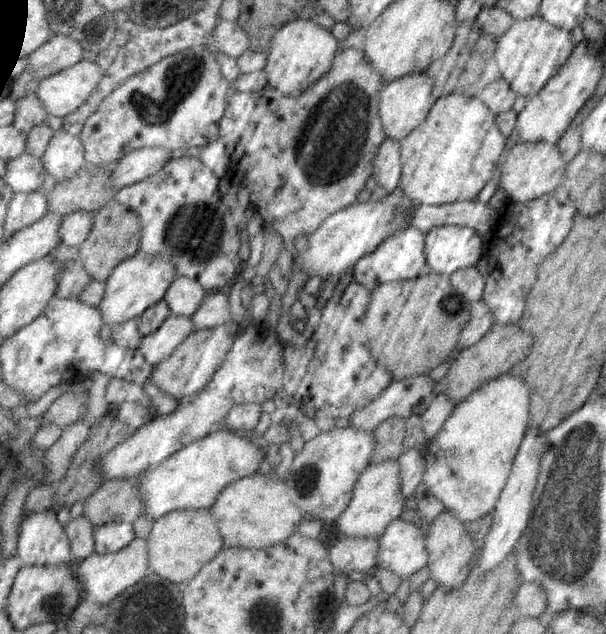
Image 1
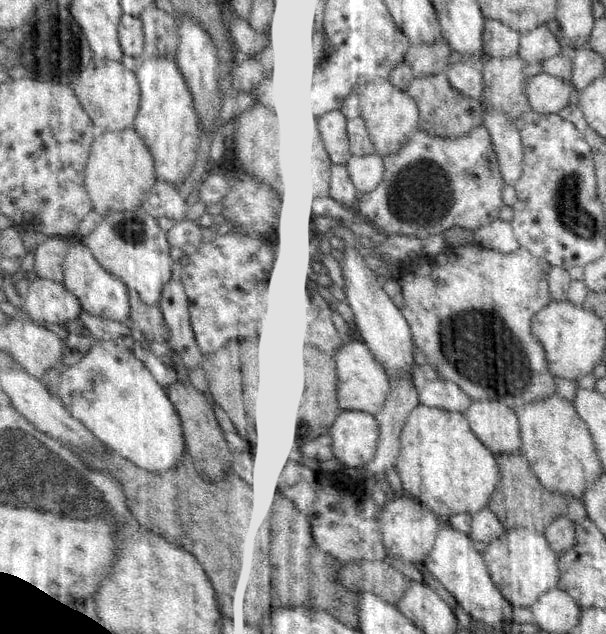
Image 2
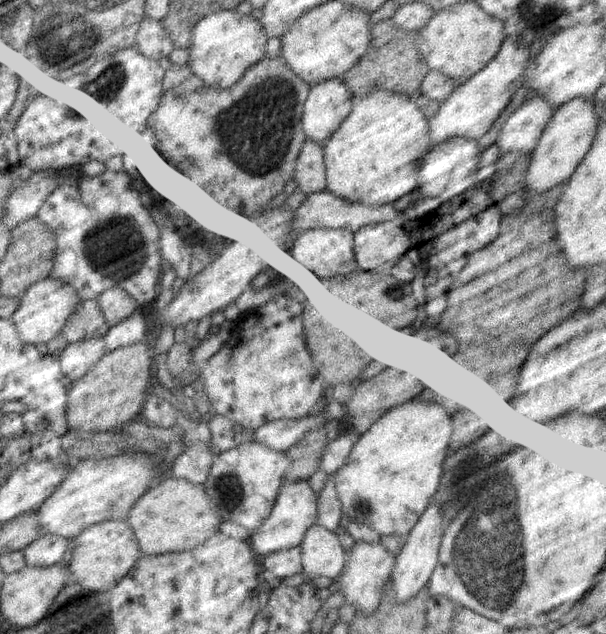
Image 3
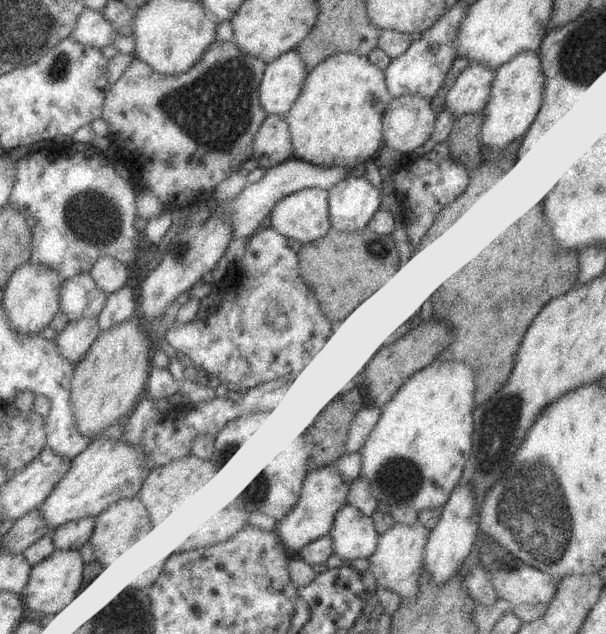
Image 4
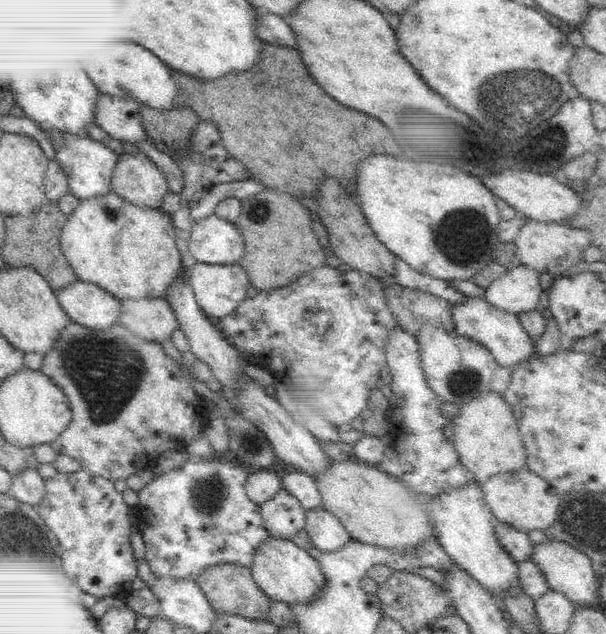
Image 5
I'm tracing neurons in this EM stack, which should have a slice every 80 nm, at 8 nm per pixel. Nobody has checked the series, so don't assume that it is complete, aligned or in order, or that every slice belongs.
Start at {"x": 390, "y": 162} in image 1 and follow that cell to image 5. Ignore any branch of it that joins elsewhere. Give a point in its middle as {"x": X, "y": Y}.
{"x": 152, "y": 318}

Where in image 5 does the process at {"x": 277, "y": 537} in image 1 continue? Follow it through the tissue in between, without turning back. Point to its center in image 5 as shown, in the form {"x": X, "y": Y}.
{"x": 487, "y": 438}

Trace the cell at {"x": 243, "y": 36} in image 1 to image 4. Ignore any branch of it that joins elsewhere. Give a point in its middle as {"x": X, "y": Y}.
{"x": 95, "y": 29}

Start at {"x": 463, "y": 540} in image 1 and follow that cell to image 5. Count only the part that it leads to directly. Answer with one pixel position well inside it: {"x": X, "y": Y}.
{"x": 554, "y": 248}

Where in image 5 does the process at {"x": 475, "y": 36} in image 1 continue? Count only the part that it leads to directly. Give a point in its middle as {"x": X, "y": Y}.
{"x": 33, "y": 240}

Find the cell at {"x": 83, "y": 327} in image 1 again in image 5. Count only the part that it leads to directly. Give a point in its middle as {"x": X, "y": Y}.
{"x": 338, "y": 623}

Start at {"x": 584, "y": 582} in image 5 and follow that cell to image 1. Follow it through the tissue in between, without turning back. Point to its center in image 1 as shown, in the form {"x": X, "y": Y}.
{"x": 105, "y": 577}

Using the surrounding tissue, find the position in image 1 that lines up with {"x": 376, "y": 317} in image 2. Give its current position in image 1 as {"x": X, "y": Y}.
{"x": 323, "y": 253}

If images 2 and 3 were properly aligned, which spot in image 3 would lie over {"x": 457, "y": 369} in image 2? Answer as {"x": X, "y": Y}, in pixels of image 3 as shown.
{"x": 289, "y": 152}

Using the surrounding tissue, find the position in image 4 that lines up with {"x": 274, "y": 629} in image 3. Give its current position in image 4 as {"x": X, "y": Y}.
{"x": 320, "y": 612}

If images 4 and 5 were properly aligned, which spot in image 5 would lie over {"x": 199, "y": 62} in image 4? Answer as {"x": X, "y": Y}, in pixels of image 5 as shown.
{"x": 56, "y": 380}

